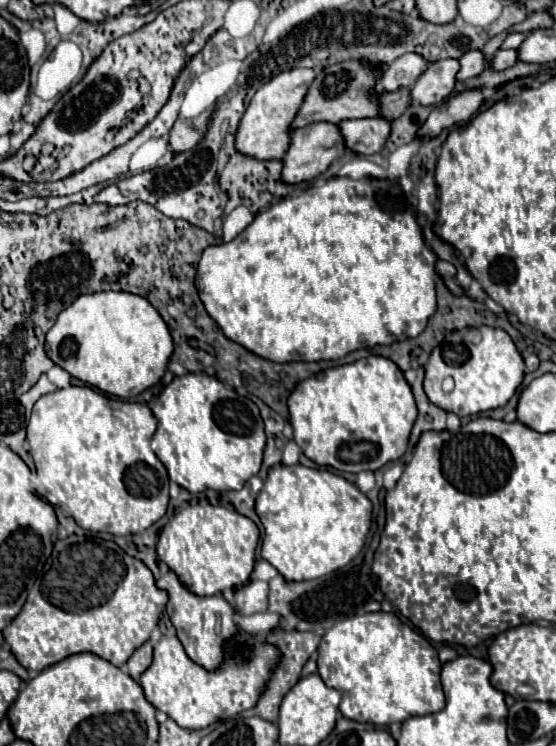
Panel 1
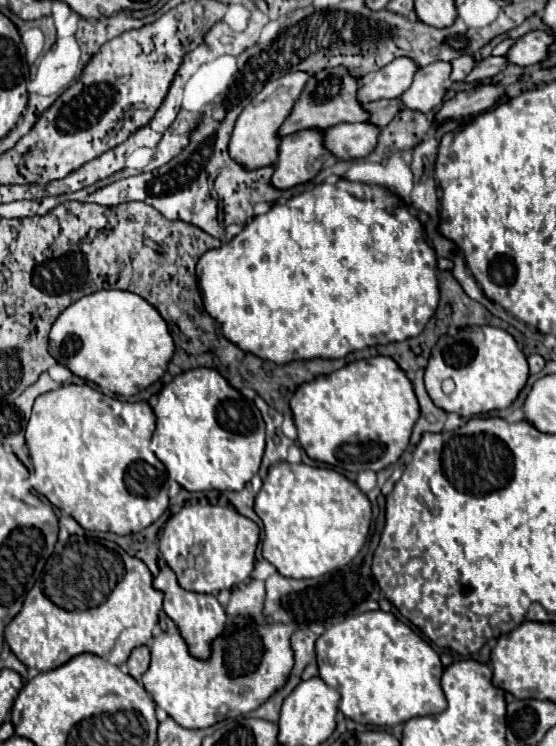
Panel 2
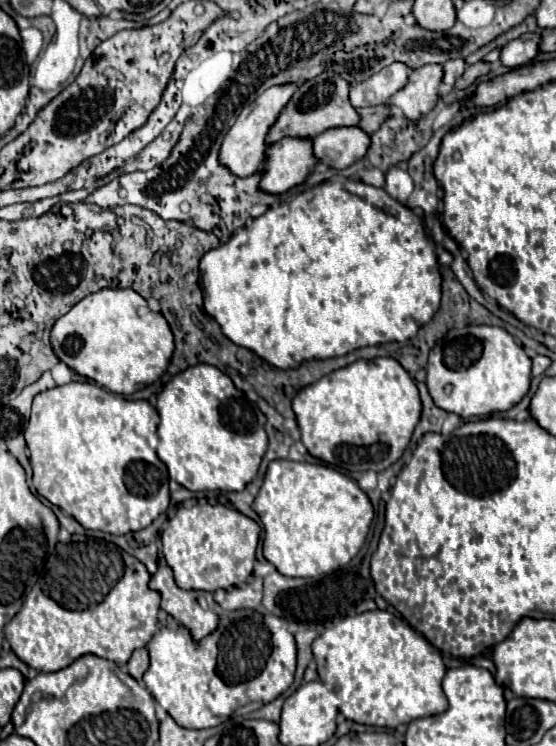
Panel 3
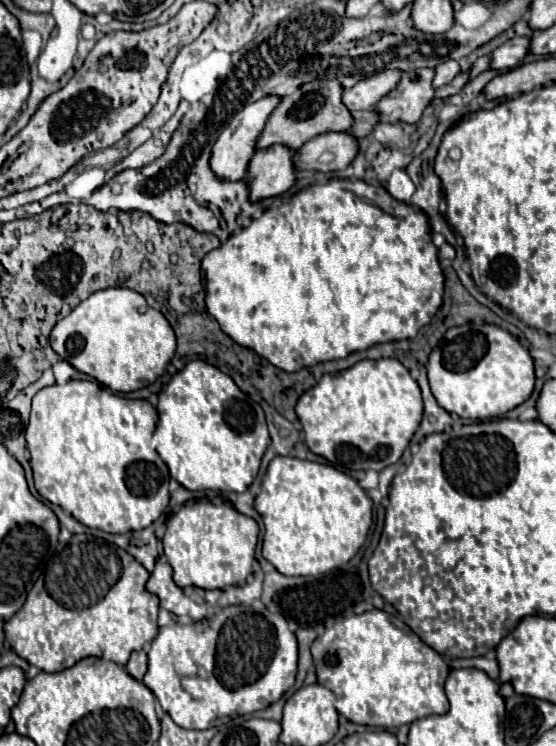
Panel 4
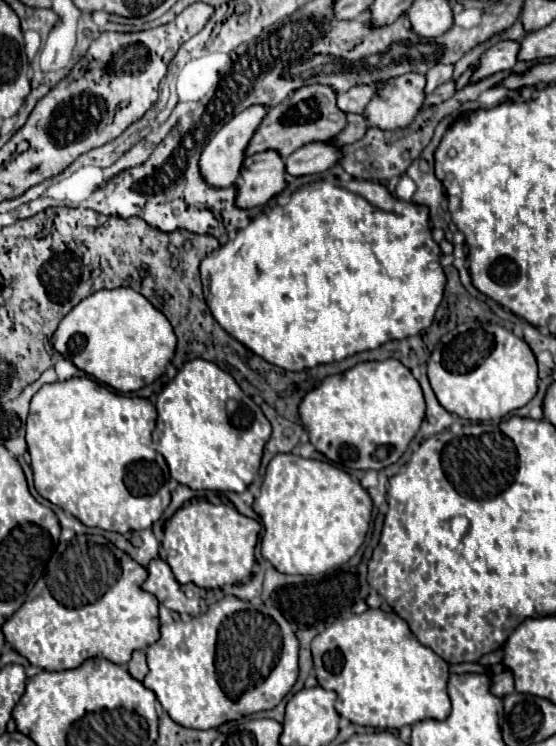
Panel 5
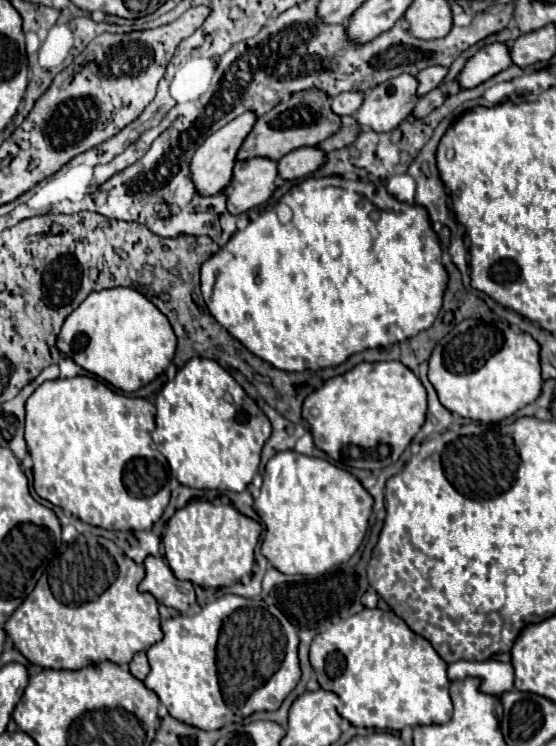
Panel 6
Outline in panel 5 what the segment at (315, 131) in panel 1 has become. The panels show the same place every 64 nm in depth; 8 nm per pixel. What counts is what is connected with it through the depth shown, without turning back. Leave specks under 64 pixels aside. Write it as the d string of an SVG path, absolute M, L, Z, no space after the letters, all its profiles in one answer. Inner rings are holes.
M260 152L244 158L240 168L240 178L236 182L236 206L246 210L266 204L272 196L286 186L284 158L276 152Z

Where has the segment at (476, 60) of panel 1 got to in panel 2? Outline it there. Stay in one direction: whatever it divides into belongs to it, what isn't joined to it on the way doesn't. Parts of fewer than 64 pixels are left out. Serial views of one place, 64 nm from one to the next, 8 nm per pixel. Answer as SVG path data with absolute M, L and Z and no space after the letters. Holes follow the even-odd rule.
M464 54L464 56L456 58L456 60L452 60L450 64L452 64L452 74L450 74L450 80L452 80L452 82L462 82L464 76L476 66L474 58L468 56L468 54Z

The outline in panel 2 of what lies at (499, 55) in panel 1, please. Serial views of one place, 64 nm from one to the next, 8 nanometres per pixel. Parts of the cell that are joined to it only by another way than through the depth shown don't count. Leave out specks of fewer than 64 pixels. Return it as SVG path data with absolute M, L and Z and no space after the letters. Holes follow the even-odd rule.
M488 56L488 58L484 58L484 60L480 60L476 66L474 66L474 70L464 78L464 82L482 82L482 80L488 80L488 78L494 78L498 72L502 72L504 68L506 68L506 58L504 56L498 56L498 58L494 58L494 56Z

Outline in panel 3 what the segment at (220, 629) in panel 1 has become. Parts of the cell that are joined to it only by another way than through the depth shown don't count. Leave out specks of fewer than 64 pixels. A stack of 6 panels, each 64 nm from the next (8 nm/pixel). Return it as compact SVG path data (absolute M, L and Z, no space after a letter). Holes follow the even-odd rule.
M164 560L158 564L158 572L150 578L148 586L160 592L162 610L166 610L182 626L186 626L196 640L216 630L218 614L214 612L216 604L212 600L212 594L178 588L172 576L172 568Z

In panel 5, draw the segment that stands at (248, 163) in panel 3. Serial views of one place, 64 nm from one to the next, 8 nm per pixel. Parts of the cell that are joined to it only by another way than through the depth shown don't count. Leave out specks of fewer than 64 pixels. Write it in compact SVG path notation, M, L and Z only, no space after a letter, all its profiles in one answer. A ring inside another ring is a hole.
M250 106L238 116L234 116L228 124L220 128L220 132L206 144L204 152L200 154L200 176L204 176L204 182L212 188L228 188L234 186L240 176L240 164L244 160L244 150L256 132L258 124L262 122L264 114L268 112L266 106Z

